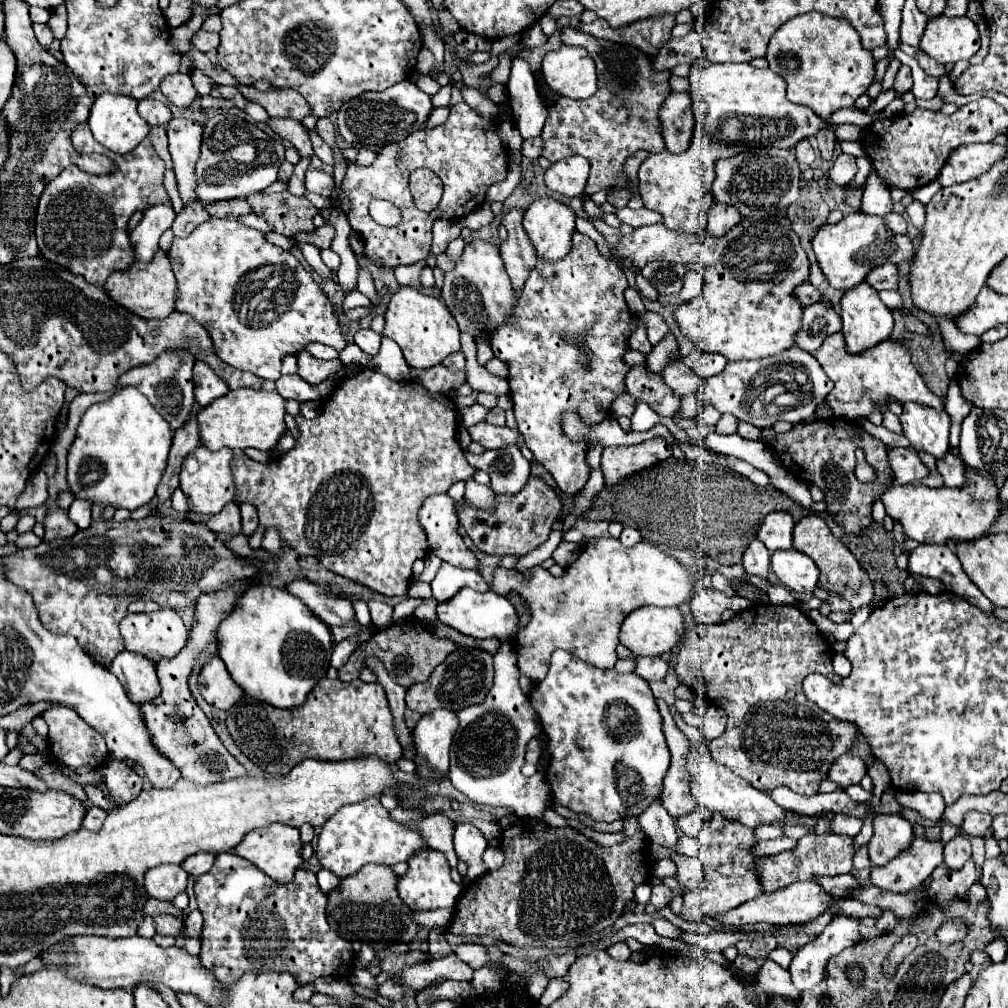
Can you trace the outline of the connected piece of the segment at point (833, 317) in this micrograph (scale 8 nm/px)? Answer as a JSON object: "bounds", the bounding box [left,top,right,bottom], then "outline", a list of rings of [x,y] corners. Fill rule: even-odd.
{"bounds":[797,303,841,353],"outline":[[[815,303],[803,307],[803,327],[797,333],[797,345],[807,353],[813,353],[821,347],[823,339],[831,333],[841,331],[841,317],[835,307],[827,303]]]}

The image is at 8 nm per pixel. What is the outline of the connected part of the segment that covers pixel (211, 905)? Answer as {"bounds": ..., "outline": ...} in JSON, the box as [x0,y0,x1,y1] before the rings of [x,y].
{"bounds":[195,853,353,987],"outline":[[[217,853],[211,871],[195,879],[195,895],[203,915],[199,959],[205,969],[213,971],[213,977],[221,987],[229,987],[229,983],[245,975],[245,971],[285,971],[297,977],[297,985],[301,987],[313,985],[321,977],[347,979],[353,973],[353,947],[329,927],[325,919],[327,895],[321,891],[315,873],[307,869],[297,869],[291,883],[279,885],[247,859],[241,859],[235,853]]]}

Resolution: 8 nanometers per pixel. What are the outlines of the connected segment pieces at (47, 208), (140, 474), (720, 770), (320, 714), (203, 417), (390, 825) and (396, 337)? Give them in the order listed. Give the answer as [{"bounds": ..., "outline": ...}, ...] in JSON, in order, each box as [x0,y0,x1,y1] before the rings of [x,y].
[{"bounds":[35,123,169,285],"outline":[[[87,123],[73,129],[73,147],[79,153],[101,153],[115,161],[115,171],[109,175],[91,175],[77,165],[63,169],[53,181],[47,183],[35,217],[35,239],[45,259],[69,269],[73,275],[81,275],[91,285],[103,285],[107,277],[123,269],[127,271],[133,261],[133,247],[127,233],[127,221],[137,209],[145,209],[149,203],[167,201],[169,195],[163,187],[165,163],[155,153],[149,139],[143,139],[131,153],[119,155],[99,145]]]},{"bounds":[67,387,173,509],"outline":[[[125,387],[117,391],[111,399],[97,403],[87,409],[77,427],[77,437],[69,447],[67,457],[67,483],[75,499],[91,501],[93,505],[111,505],[115,509],[137,509],[147,505],[155,497],[157,483],[167,467],[167,455],[171,449],[173,431],[169,423],[153,409],[141,391],[135,387]]]},{"bounds":[687,743,821,829],"outline":[[[691,743],[691,747],[695,747],[693,753],[687,753],[687,771],[691,773],[691,787],[693,787],[693,793],[697,795],[699,803],[705,805],[709,811],[725,815],[725,819],[737,821],[737,823],[741,823],[745,827],[751,827],[751,829],[755,829],[763,823],[775,825],[775,823],[781,823],[781,821],[787,821],[787,819],[791,819],[791,825],[801,825],[805,829],[815,829],[817,827],[817,821],[821,819],[821,815],[811,815],[811,817],[801,815],[801,817],[797,817],[791,811],[785,811],[783,807],[773,803],[767,795],[753,789],[745,779],[741,779],[739,775],[735,775],[727,767],[719,765],[711,757],[711,753],[705,749],[703,743],[697,743],[697,745]]]},{"bounds":[225,677,403,777],"outline":[[[325,677],[313,687],[309,699],[293,709],[277,709],[265,701],[243,695],[227,711],[225,723],[241,753],[271,777],[289,773],[307,757],[343,761],[377,755],[385,763],[395,763],[403,755],[383,687],[379,683],[363,683],[361,679],[343,683]]]},{"bounds":[197,389,285,451],"outline":[[[235,389],[215,399],[211,405],[199,409],[197,427],[201,443],[209,451],[217,451],[221,447],[233,451],[245,451],[249,447],[269,451],[285,431],[285,399],[277,391]]]},{"bounds":[315,797,427,877],"outline":[[[377,797],[359,801],[355,805],[341,807],[325,825],[317,841],[315,855],[319,863],[333,871],[339,877],[349,877],[357,873],[367,863],[393,865],[399,861],[407,861],[413,853],[427,847],[417,831],[405,829],[401,823],[395,823],[389,817],[389,811],[379,803]]]},{"bounds":[383,287,461,369],"outline":[[[401,287],[391,297],[385,311],[383,335],[393,339],[401,347],[405,361],[409,363],[409,367],[415,369],[431,369],[439,365],[447,355],[457,353],[461,349],[457,321],[451,317],[445,303],[437,297],[423,295],[413,287]]]}]

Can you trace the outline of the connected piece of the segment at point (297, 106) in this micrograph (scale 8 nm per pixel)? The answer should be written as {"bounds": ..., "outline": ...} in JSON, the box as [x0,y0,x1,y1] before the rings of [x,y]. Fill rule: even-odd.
{"bounds":[237,85,311,121],"outline":[[[237,85],[239,93],[253,103],[259,103],[269,117],[291,117],[301,121],[303,117],[311,115],[307,101],[293,89],[273,89],[273,91],[259,91],[249,85]]]}

